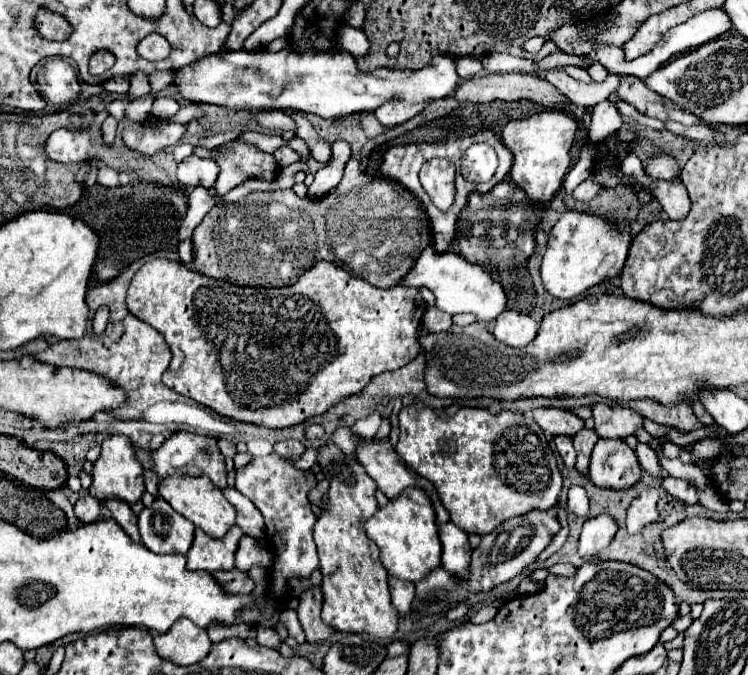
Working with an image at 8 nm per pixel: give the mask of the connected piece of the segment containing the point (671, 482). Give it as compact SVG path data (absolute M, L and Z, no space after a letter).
M669 475L663 481L663 489L667 489L667 493L671 493L673 497L679 497L679 501L683 501L687 505L693 505L693 503L699 501L697 489L689 481L685 481L685 479L673 479Z

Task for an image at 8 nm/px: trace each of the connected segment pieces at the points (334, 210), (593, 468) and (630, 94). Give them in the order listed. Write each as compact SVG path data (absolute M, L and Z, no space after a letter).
M351 157L341 185L317 201L309 197L299 199L293 189L277 189L255 191L241 201L215 205L193 231L193 269L207 277L243 287L285 287L293 285L317 261L329 261L371 285L383 289L399 285L421 251L429 245L427 213L419 207L419 199L409 189L381 173L371 175L365 169L359 169L359 165L361 157Z
M599 439L591 451L589 479L605 489L629 489L641 477L635 451L621 439Z
M619 75L619 78L620 85L617 88L619 97L623 101L631 103L639 113L655 117L659 121L673 119L673 121L679 121L683 125L707 125L707 121L699 119L693 113L687 113L685 109L675 105L673 101L647 89L647 85L643 85L641 79L628 75Z

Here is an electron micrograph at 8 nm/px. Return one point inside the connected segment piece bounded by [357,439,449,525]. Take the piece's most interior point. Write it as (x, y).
(383, 465)

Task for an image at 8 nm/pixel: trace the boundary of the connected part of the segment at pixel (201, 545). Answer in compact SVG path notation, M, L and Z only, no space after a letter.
M233 525L221 539L209 537L203 529L195 529L193 545L187 553L187 569L191 571L227 571L235 567L235 551L243 531Z

